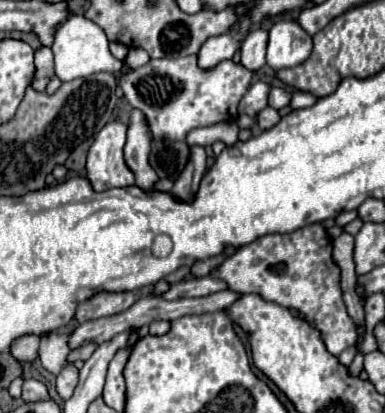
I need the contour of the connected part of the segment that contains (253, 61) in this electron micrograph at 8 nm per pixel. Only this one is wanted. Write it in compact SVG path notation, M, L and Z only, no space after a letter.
M253 29L247 33L243 45L241 45L241 63L257 71L265 65L265 49L267 49L267 31L265 29Z

